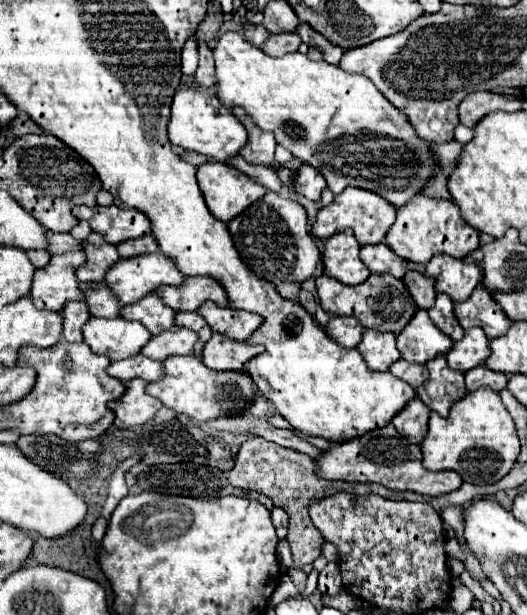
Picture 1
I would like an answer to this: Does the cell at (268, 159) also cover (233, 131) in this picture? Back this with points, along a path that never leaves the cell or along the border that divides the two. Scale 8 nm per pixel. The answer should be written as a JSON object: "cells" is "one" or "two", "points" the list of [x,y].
{"cells":"two","points":[[234,112],[237,119],[245,126],[248,135],[247,144],[239,151],[239,154]]}

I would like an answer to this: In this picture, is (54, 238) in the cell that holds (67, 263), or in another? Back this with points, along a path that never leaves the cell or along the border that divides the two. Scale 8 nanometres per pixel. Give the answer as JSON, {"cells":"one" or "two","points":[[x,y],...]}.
{"cells":"two","points":[[52,256],[83,250]]}

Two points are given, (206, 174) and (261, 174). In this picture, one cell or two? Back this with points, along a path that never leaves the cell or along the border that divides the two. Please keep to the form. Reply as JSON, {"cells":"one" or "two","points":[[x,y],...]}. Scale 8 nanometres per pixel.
{"cells":"two","points":[[229,162],[233,167],[236,167],[268,190]]}

